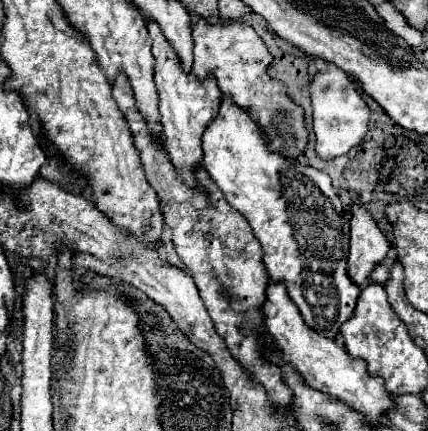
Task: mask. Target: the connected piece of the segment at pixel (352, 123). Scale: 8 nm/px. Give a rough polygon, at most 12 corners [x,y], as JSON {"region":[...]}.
{"region":[[335,65],[311,81],[315,153],[333,159],[367,133],[369,107]]}

